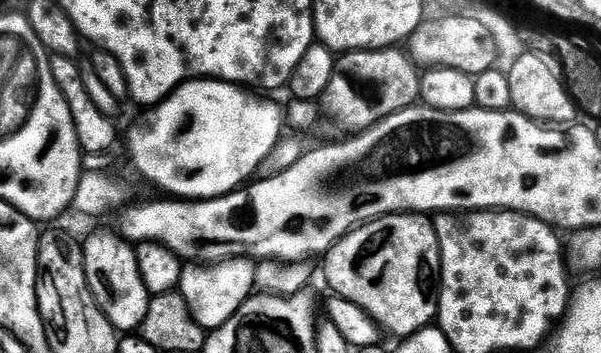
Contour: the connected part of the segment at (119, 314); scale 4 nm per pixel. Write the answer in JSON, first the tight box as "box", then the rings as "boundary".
{"box":[82,230,152,332],"boundary":[[[102,230],[84,242],[82,246],[84,272],[96,304],[104,312],[104,316],[108,316],[115,330],[134,332],[141,327],[144,316],[148,316],[148,304],[152,296],[148,288],[144,288],[144,280],[140,280],[135,247],[117,233],[114,234]]]}

